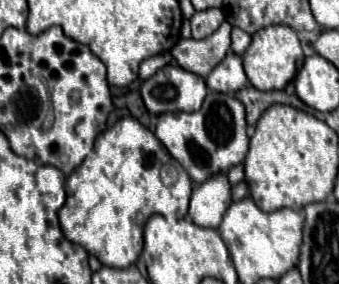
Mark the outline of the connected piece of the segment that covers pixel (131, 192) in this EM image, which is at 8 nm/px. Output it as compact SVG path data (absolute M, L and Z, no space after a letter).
M128 116L118 120L114 126L98 134L94 150L84 158L82 166L76 168L66 180L66 204L58 212L62 232L70 242L86 248L88 254L94 254L104 266L130 266L142 252L142 230L146 220L152 214L184 218L188 214L188 200L192 192L190 176L170 158L168 150L154 138L146 126L136 118Z

